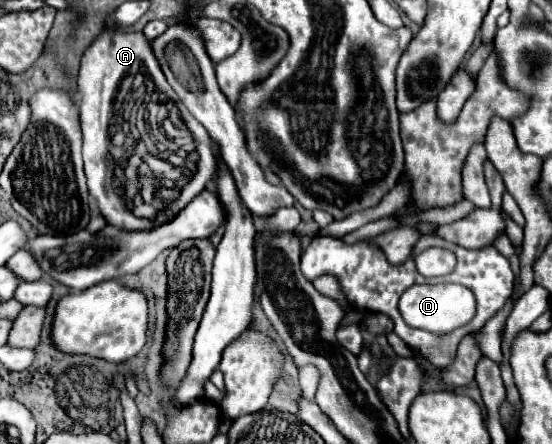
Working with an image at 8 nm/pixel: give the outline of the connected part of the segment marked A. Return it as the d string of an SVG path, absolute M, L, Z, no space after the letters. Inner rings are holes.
M106 28L106 32L102 32L90 44L82 58L78 74L78 94L78 118L84 138L82 156L88 188L108 224L126 226L126 230L144 230L164 224L174 218L192 198L196 198L214 178L216 154L212 150L210 136L206 128L186 110L186 106L174 94L172 86L166 82L154 54L150 52L150 40L142 32L120 32ZM160 134L180 134L180 138L176 138L174 144L174 138L172 142L158 140ZM160 148L184 150L188 154L184 166L196 168L188 184L182 186L178 198L170 200L166 208L164 202L160 204L160 200L154 198L154 194L142 194L138 190L138 170L142 164L160 162L160 166L180 166L178 162L172 164L170 160L162 160ZM130 168L134 168L132 174L128 174ZM126 180L132 182L132 186L126 186Z

